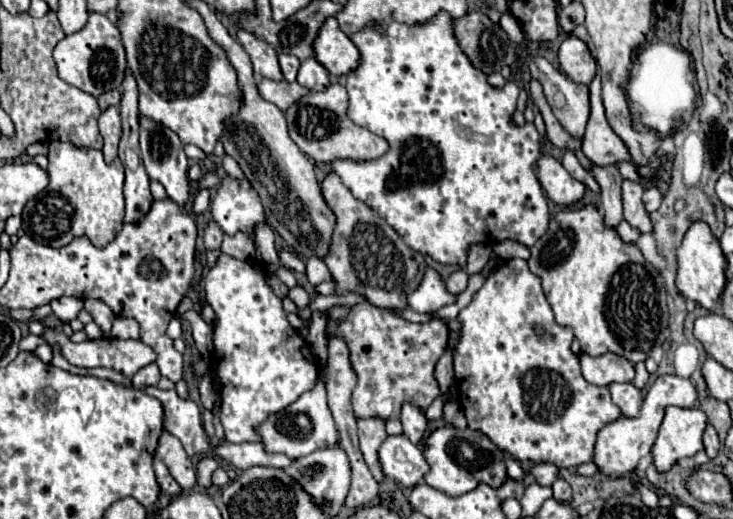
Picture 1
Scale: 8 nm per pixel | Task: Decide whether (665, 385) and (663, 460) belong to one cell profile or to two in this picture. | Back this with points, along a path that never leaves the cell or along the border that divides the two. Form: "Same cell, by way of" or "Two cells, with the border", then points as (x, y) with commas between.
Two cells, with the border (651, 453), (665, 416), (665, 409), (668, 406), (689, 408), (698, 405)

